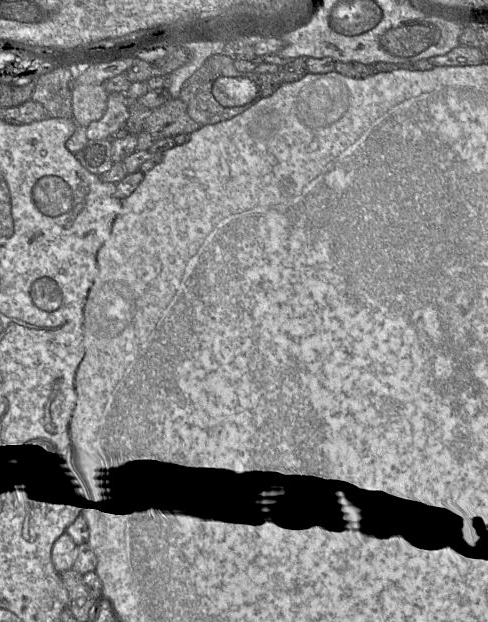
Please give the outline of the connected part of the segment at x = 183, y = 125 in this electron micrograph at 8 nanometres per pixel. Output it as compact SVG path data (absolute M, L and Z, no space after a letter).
M171 98L157 109L152 110L145 130L154 137L161 138L181 133L191 134L199 127L202 125L188 115L186 104L180 98Z

